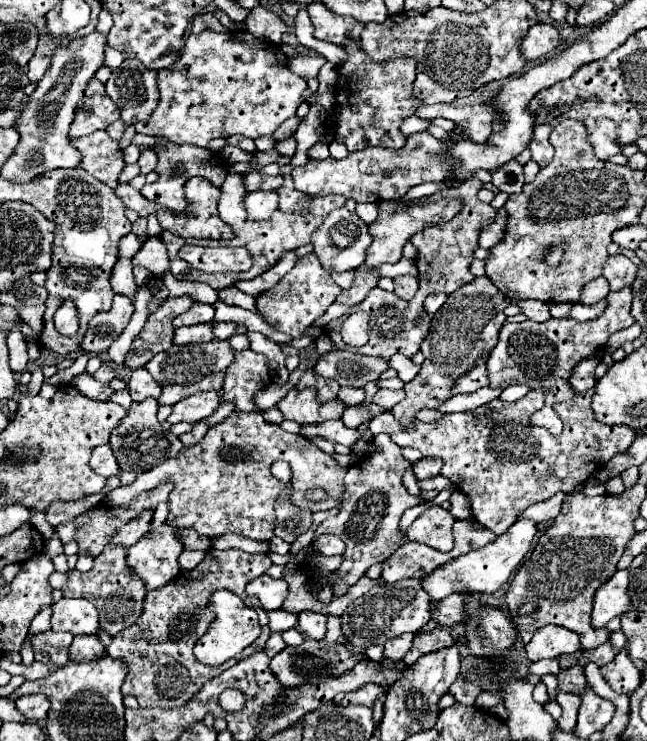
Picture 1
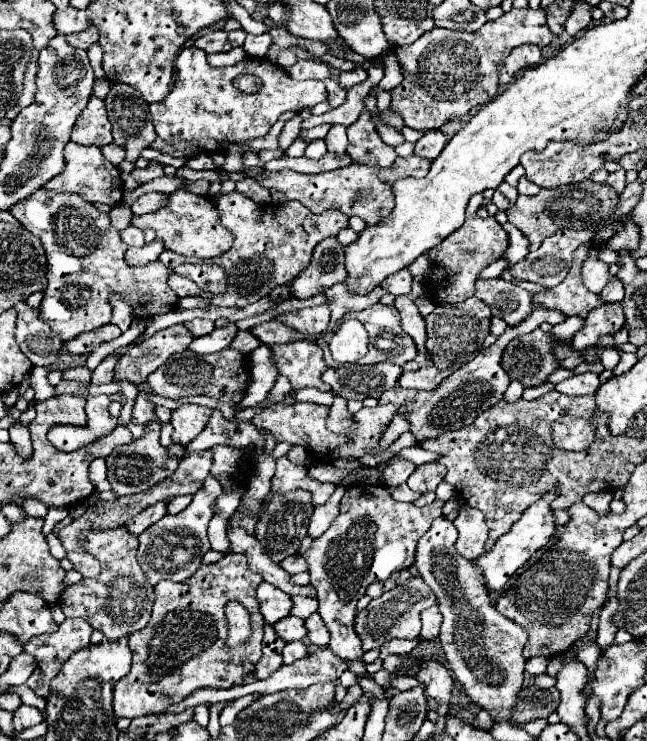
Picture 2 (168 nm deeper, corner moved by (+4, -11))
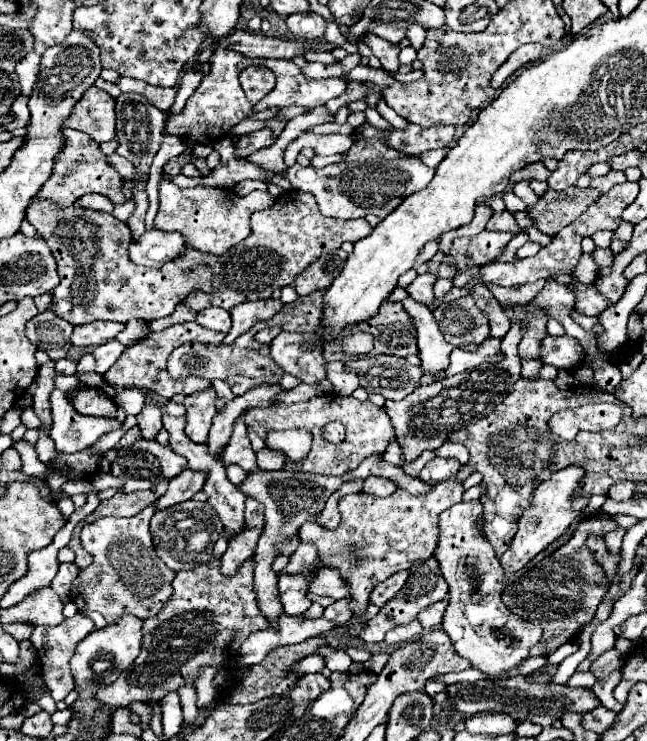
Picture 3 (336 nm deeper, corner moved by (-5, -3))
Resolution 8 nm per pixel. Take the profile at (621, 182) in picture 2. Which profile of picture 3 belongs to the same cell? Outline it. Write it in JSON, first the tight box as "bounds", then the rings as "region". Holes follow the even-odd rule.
{"bounds":[589,170,625,194],"region":[[[611,170],[611,172],[605,174],[605,176],[593,178],[591,184],[589,184],[589,188],[597,190],[597,192],[601,192],[601,194],[607,194],[613,186],[617,186],[617,184],[621,184],[621,182],[625,182],[625,174],[623,174],[623,172],[615,172],[615,170]]]}

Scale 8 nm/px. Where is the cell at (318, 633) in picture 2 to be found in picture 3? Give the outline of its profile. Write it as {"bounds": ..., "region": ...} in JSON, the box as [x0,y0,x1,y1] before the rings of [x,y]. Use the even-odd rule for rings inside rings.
{"bounds":[325,600,353,622],"region":[[[335,600],[335,604],[331,604],[329,608],[325,608],[325,618],[335,620],[335,622],[347,622],[353,616],[353,610],[349,608],[349,600]]]}

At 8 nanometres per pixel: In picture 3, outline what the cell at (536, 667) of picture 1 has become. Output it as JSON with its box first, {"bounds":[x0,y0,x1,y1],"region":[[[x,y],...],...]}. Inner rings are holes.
{"bounds":[569,672,596,688],"region":[[[575,672],[573,678],[569,680],[569,686],[585,686],[585,688],[592,688],[596,677],[590,672]]]}

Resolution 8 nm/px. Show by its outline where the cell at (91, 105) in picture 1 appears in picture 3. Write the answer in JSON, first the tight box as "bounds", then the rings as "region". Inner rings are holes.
{"bounds":[65,86,115,142],"region":[[[91,86],[75,104],[73,112],[65,120],[65,126],[89,134],[97,142],[109,142],[115,138],[115,100]]]}

